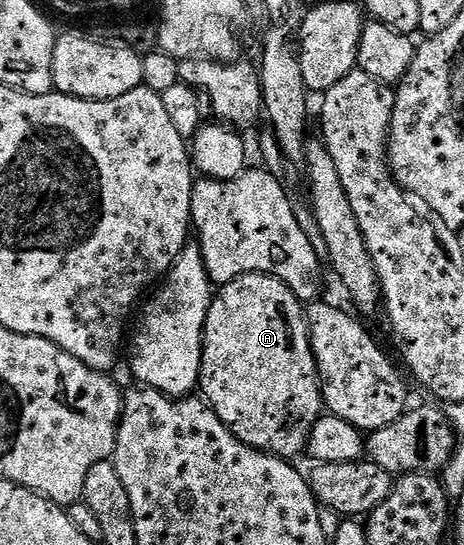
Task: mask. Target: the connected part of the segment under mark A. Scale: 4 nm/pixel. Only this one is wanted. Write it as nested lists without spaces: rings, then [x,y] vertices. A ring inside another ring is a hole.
[[[250,272],[246,276],[237,276],[232,282],[221,285],[213,293],[206,319],[206,329],[202,335],[202,369],[198,375],[198,383],[201,395],[214,409],[220,422],[224,422],[226,429],[249,448],[256,448],[259,452],[269,452],[272,456],[283,458],[294,458],[290,456],[303,455],[306,452],[312,426],[324,412],[322,386],[318,379],[318,364],[314,361],[314,351],[310,345],[310,325],[306,322],[306,308],[303,301],[298,299],[297,294],[283,280],[277,280],[274,276],[266,276],[263,272]]]

